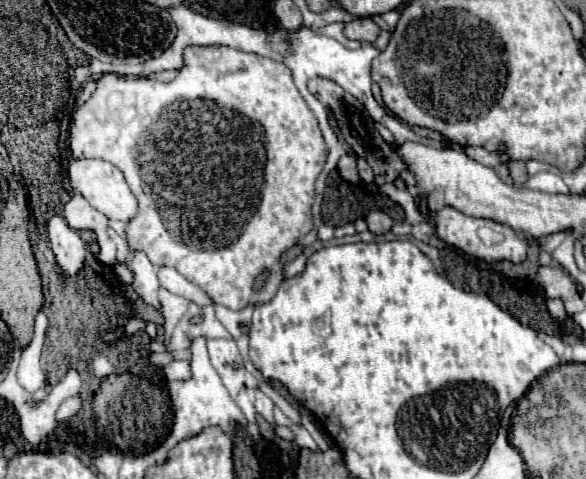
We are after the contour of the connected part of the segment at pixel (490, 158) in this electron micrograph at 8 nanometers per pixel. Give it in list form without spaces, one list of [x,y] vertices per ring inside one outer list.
[[[499,146],[495,152],[487,152],[485,148],[465,148],[465,154],[467,154],[469,158],[473,158],[473,160],[477,160],[479,164],[489,166],[489,168],[501,164],[501,156],[503,156],[505,152],[507,152],[505,146]]]

